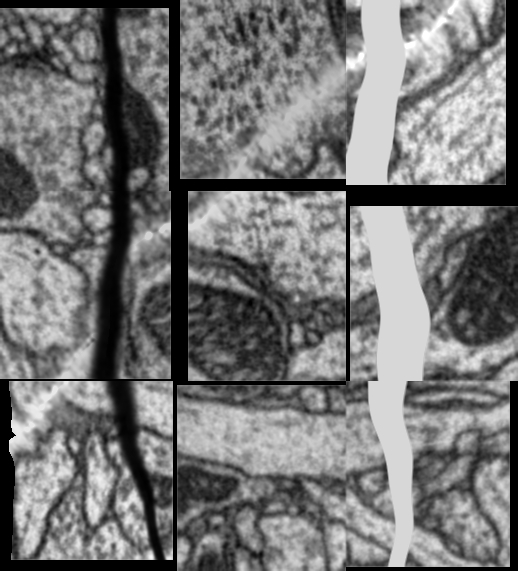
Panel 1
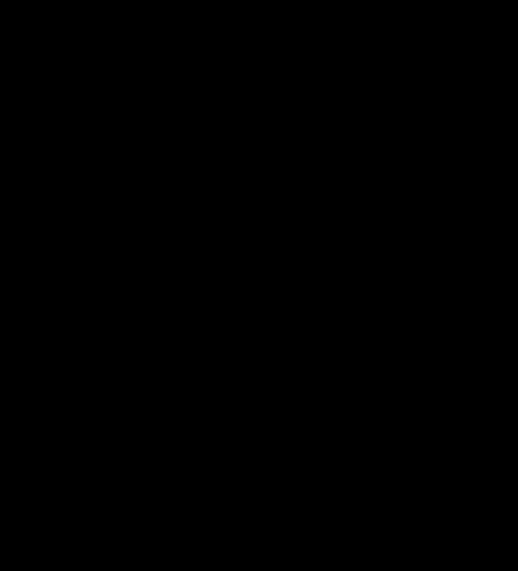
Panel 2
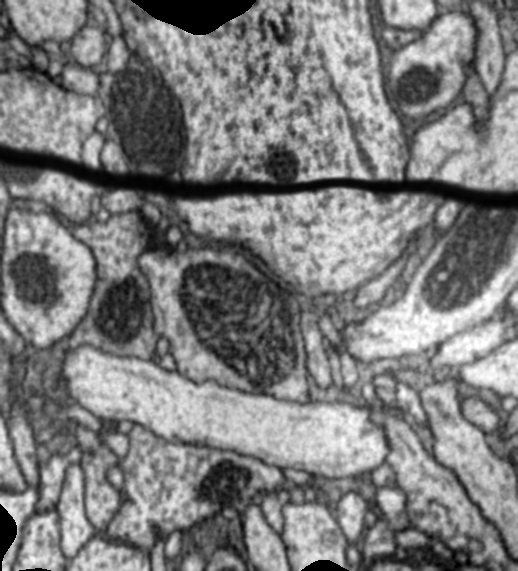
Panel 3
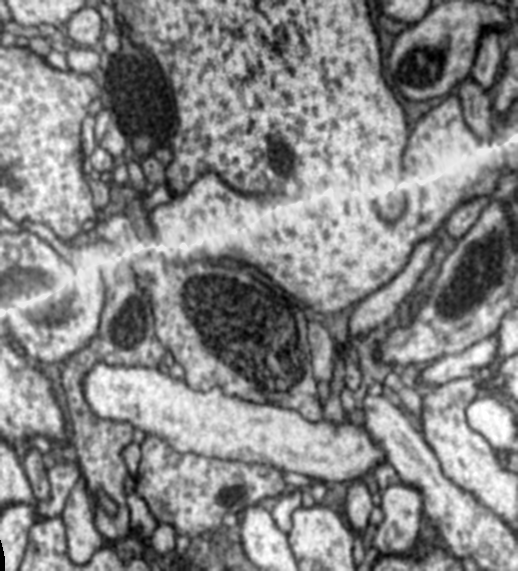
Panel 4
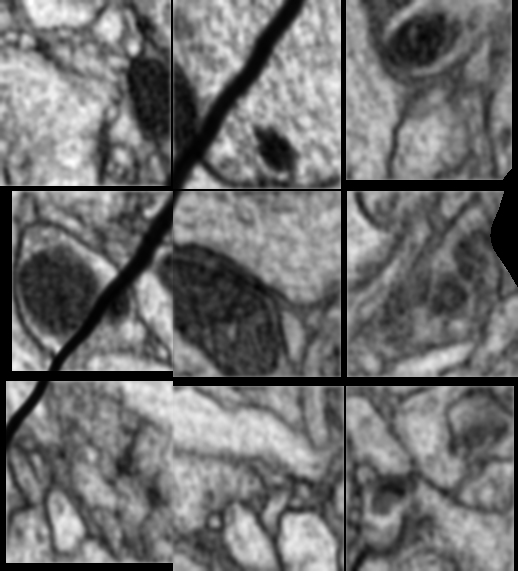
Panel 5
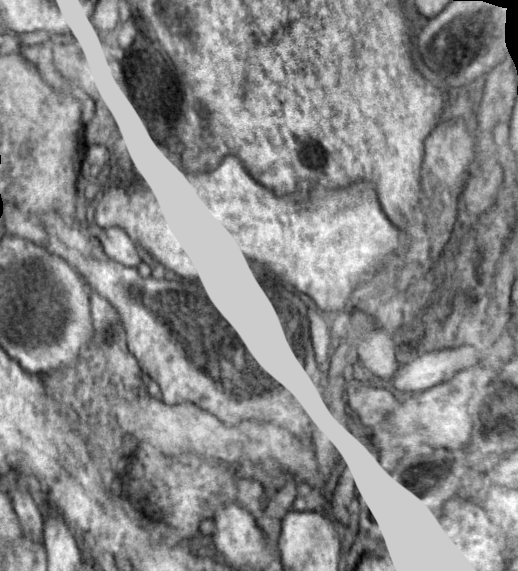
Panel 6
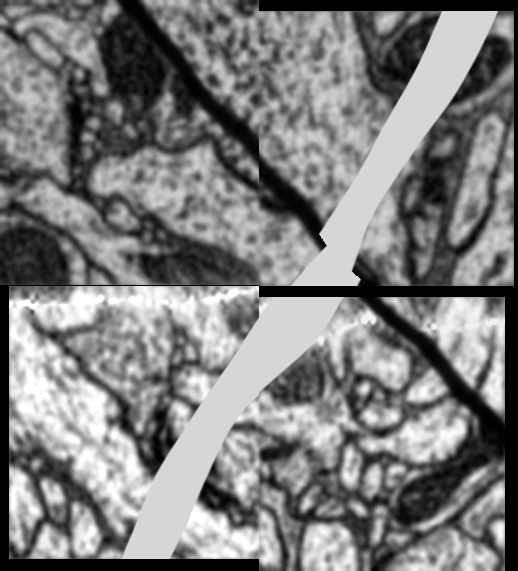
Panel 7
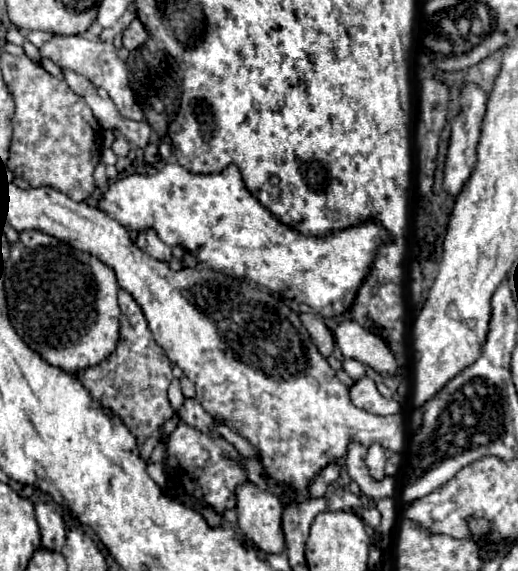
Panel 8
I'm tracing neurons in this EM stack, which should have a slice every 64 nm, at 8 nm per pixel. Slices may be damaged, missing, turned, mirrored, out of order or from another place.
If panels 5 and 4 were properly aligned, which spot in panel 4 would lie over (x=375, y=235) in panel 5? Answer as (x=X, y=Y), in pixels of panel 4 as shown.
(x=388, y=241)

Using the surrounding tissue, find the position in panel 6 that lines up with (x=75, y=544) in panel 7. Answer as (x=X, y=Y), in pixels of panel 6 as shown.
(x=52, y=570)

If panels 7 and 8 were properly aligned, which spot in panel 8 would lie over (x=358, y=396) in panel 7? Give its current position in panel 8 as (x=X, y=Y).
(x=354, y=381)

